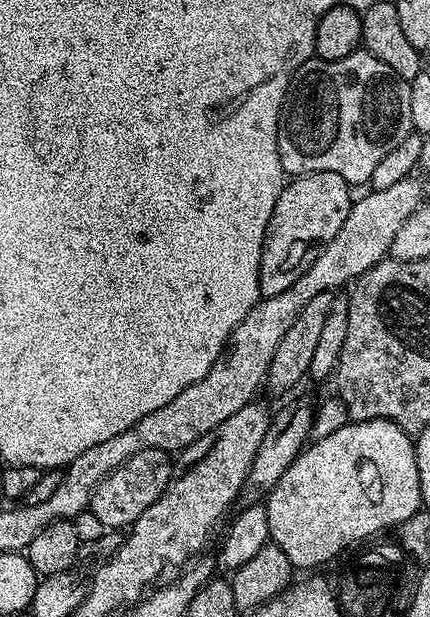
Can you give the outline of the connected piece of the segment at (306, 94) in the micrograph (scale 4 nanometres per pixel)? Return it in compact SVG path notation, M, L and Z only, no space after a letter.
M354 51L341 61L325 61L312 57L303 63L287 86L287 96L283 98L283 108L279 114L277 149L281 165L288 176L298 177L314 171L337 173L348 185L370 184L373 169L391 152L401 145L413 128L409 117L409 83L397 77L389 65L377 61L369 52Z

